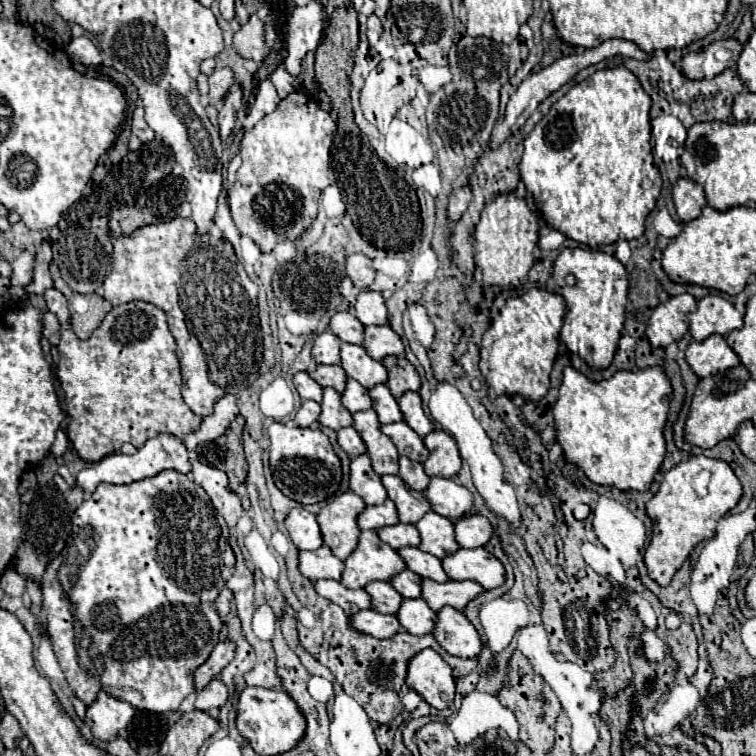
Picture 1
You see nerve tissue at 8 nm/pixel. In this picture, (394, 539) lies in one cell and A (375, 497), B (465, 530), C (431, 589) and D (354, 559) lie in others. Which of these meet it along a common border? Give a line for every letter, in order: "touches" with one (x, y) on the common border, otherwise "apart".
A: apart
B: apart
C: apart
D: touches (385, 542)

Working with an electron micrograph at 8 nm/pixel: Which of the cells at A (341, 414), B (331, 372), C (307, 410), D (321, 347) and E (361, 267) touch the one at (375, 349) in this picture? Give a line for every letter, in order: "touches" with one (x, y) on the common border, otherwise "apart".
A: apart
B: apart
C: apart
D: apart
E: apart

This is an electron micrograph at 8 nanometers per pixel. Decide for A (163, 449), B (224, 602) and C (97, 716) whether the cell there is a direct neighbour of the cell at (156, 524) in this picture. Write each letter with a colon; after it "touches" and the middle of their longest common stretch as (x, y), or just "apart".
A: touches (140, 479)
B: touches (215, 604)
C: touches (113, 697)

